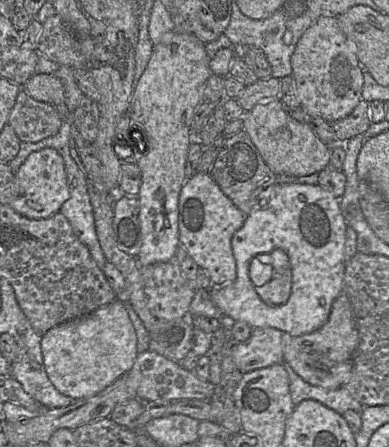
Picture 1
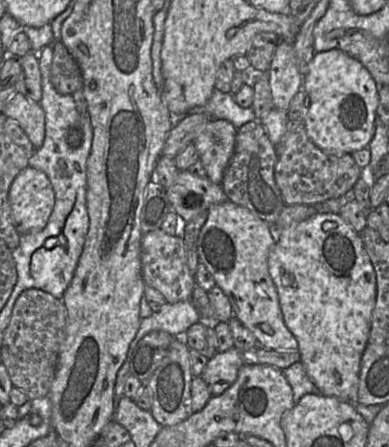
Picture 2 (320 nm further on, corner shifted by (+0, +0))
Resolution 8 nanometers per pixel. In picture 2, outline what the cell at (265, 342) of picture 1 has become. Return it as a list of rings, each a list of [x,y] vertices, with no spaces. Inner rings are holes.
[[[232,347],[209,358],[201,377],[208,384],[212,395],[218,396],[236,381],[242,365],[243,352]]]

